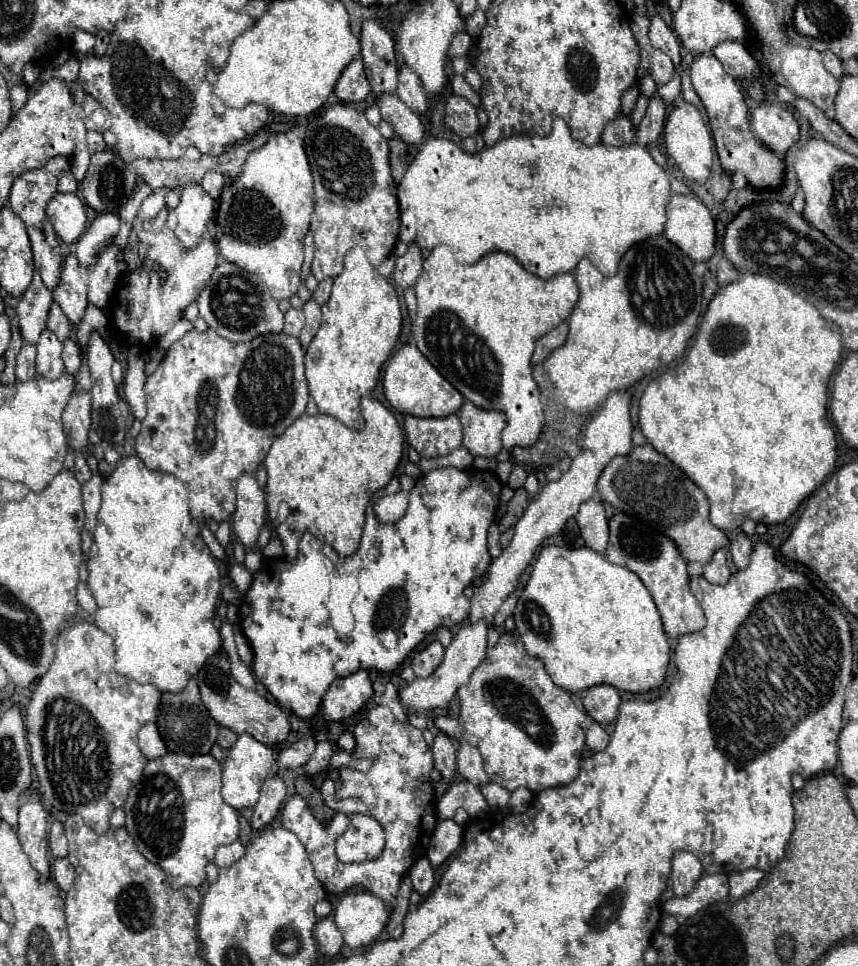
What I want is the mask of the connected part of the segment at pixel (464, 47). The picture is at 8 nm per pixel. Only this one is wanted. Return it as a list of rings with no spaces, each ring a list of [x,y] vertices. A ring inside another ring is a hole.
[[[466,31],[456,33],[456,37],[452,39],[452,45],[450,45],[450,49],[448,49],[448,59],[452,61],[452,59],[456,59],[456,57],[460,57],[460,55],[466,55],[470,47],[472,47],[472,37],[470,37]]]

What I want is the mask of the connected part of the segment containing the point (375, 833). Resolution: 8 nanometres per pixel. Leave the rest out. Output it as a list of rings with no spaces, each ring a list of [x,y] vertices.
[[[350,815],[350,827],[336,843],[336,855],[342,863],[376,859],[380,855],[382,825],[370,815]]]

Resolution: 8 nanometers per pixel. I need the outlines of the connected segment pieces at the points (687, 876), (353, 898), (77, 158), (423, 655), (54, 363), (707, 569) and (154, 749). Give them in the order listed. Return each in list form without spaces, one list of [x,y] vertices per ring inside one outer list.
[[[680,851],[674,855],[670,881],[672,881],[672,889],[676,895],[686,893],[686,891],[690,893],[694,889],[696,881],[700,879],[700,875],[702,875],[702,863],[694,853]]]
[[[346,893],[336,905],[334,921],[348,947],[366,947],[384,931],[390,919],[388,907],[374,893]]]
[[[87,149],[80,150],[73,157],[71,171],[78,183],[81,183],[85,178],[88,166],[90,164],[90,157],[91,153]]]
[[[434,641],[426,649],[416,653],[414,659],[412,659],[412,667],[414,667],[416,677],[432,675],[434,669],[438,667],[438,663],[442,661],[442,657],[444,657],[444,647],[442,647],[440,641]]]
[[[44,329],[40,341],[36,343],[38,357],[36,357],[36,373],[48,379],[56,379],[64,373],[62,363],[62,341],[48,329]]]
[[[718,549],[714,553],[714,557],[712,557],[712,561],[704,565],[704,577],[710,583],[724,585],[724,583],[728,583],[730,575],[732,575],[732,571],[728,567],[728,551],[726,549]]]
[[[148,723],[140,729],[138,745],[140,745],[140,751],[144,753],[146,759],[156,759],[156,757],[162,757],[164,753],[168,753],[168,749],[166,749],[164,741],[160,739],[158,729],[156,729],[154,723]]]

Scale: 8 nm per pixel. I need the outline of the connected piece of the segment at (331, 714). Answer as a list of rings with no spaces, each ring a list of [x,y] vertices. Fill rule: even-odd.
[[[360,669],[352,675],[338,677],[322,699],[322,717],[326,721],[340,721],[350,717],[354,711],[374,695],[374,687],[368,671]]]

